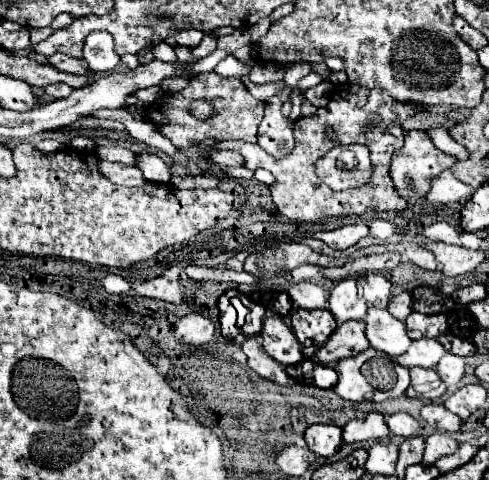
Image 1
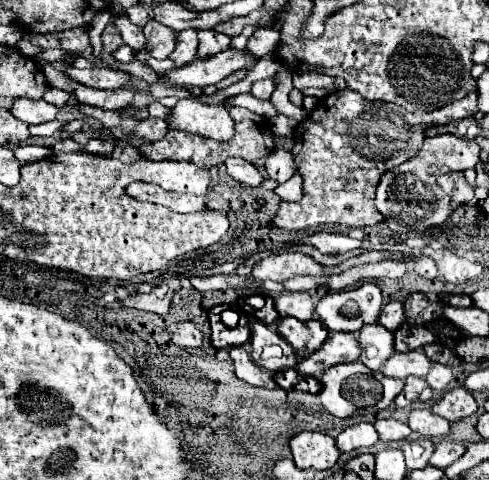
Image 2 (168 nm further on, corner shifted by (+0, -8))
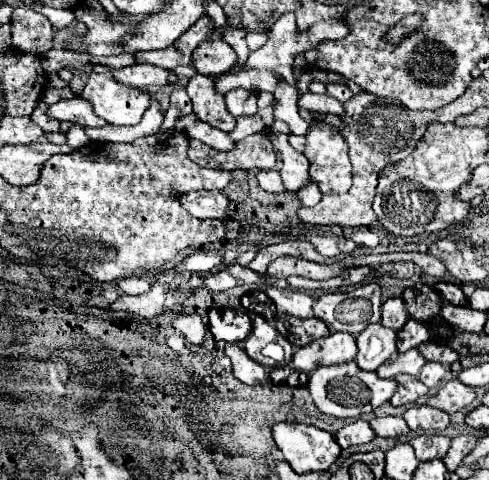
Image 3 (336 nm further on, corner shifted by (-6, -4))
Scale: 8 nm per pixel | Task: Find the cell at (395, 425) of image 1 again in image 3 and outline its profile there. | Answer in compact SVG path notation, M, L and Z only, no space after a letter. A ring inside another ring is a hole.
M396 416L374 418L374 420L370 420L370 426L382 438L400 438L400 436L406 436L410 432L406 420L404 418L396 418Z

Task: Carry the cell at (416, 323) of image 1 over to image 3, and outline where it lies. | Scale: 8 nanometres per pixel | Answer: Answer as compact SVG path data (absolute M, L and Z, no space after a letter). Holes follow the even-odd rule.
M408 320L404 324L402 330L398 330L398 350L400 352L406 352L410 348L418 348L420 344L428 342L430 340L430 334L428 334L428 328L418 322L418 320Z

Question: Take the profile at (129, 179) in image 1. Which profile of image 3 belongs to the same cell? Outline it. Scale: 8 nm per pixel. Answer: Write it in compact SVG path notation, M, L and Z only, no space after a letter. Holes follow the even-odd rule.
M186 192L176 196L184 210L188 210L194 218L226 218L228 196L222 192Z

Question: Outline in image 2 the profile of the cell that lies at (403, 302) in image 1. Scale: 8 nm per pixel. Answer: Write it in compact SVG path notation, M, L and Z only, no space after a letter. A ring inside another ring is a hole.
M388 302L388 304L382 308L380 318L378 318L378 322L380 322L384 328L388 328L390 332L398 330L404 320L406 320L406 318L404 318L404 306L402 306L402 302Z

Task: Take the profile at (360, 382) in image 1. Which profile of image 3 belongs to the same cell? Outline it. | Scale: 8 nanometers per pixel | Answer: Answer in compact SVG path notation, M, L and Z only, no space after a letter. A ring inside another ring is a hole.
M346 362L346 364L334 364L334 366L324 366L318 368L308 382L310 394L314 404L326 412L328 416L334 418L358 418L362 414L366 414L366 404L370 404L372 408L382 406L384 402L388 402L392 398L392 394L396 392L398 384L396 380L388 380L388 378L380 378L376 372L368 372L362 370L356 362Z

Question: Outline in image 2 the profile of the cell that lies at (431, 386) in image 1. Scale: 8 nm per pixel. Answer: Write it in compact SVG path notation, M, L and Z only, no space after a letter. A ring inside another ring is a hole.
M408 376L406 378L406 384L404 384L404 390L396 396L394 404L396 406L410 406L412 402L426 402L432 398L432 390L430 386L426 384L426 380L418 378L418 376Z

